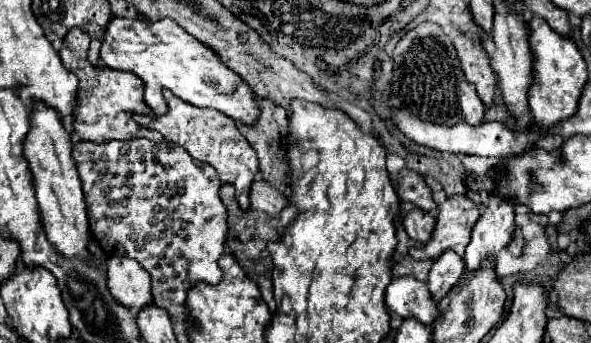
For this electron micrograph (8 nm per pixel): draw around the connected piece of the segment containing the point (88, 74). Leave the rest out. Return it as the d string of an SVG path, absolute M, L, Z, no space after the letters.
M72 28L62 42L60 58L62 64L78 76L80 92L78 92L78 108L74 112L72 130L80 134L82 140L88 142L110 142L110 140L136 140L148 138L152 142L164 142L164 136L156 130L142 128L134 122L134 114L154 116L152 108L144 102L144 82L132 72L112 72L110 68L96 68L88 62L88 46L90 36L80 28Z

